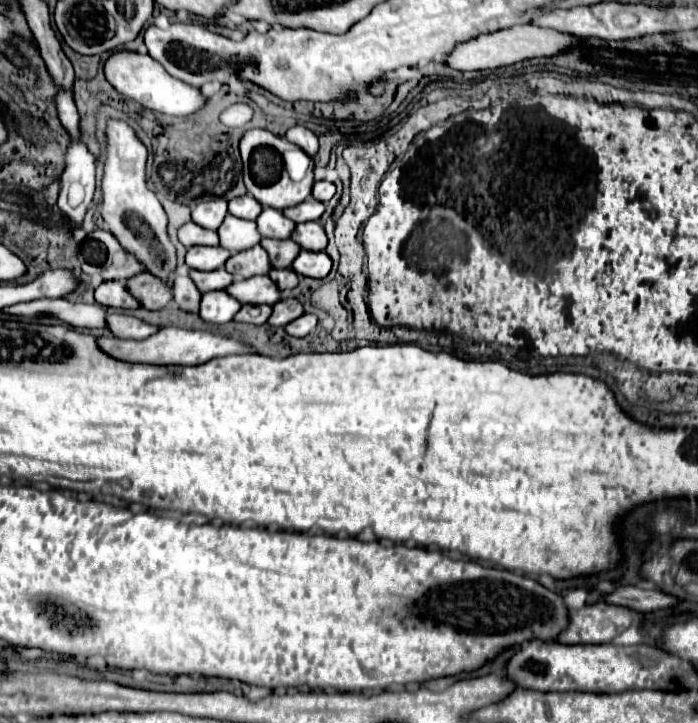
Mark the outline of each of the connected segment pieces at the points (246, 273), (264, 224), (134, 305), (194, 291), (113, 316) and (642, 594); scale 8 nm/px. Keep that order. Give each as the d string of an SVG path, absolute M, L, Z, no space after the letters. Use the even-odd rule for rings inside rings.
M256 245L252 249L246 249L242 253L232 255L224 269L234 277L254 277L254 275L268 275L270 273L270 261L268 253L262 245Z
M266 207L260 213L260 217L256 219L256 225L258 225L258 233L268 239L288 239L296 227L296 223L286 219L282 211L270 209L270 207Z
M106 281L96 289L96 303L116 309L138 309L138 301L126 291L120 281Z
M176 273L176 279L174 279L174 301L176 301L176 305L186 313L198 313L200 297L202 297L202 293L198 291L198 287L194 287L192 279L188 275Z
M110 313L106 317L106 325L118 339L146 339L154 331L158 331L158 327L148 325L140 319L124 315L124 313Z
M618 587L610 595L606 595L608 603L622 605L634 611L656 611L656 609L668 609L676 607L680 601L664 591L646 591L640 587Z

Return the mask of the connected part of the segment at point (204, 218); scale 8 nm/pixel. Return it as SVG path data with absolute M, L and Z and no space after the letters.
M214 199L214 201L202 201L192 209L192 221L196 225L202 225L204 229L216 231L224 217L226 217L226 199Z

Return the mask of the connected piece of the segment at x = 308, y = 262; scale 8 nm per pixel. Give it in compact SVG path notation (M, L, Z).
M302 249L300 255L292 263L292 269L298 275L312 277L312 279L324 279L330 273L330 267L332 267L332 261L324 251L312 253L312 251Z

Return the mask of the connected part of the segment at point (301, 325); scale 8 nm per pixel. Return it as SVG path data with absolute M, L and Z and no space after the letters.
M302 315L302 317L294 319L292 323L288 323L288 325L284 327L284 331L286 331L288 335L292 335L292 337L306 337L308 333L314 331L316 323L318 323L316 315Z

